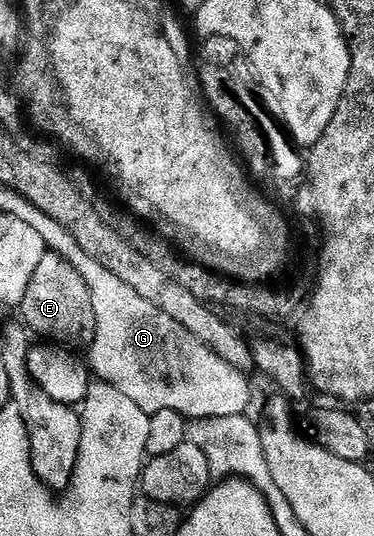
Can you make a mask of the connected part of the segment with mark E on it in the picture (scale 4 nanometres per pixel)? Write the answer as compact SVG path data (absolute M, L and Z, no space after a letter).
M46 253L28 282L20 306L22 319L43 340L67 349L85 348L94 338L97 329L96 317L93 313L92 297L84 277L76 273L76 269L64 261L64 257Z

